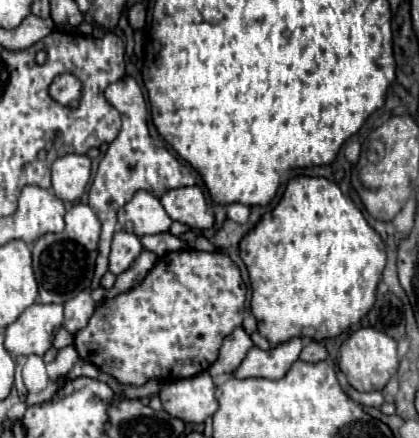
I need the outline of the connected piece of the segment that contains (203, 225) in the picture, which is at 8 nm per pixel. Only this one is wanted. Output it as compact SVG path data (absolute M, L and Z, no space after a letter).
M199 186L169 190L161 196L161 204L167 210L167 214L181 224L187 224L197 230L213 228L215 216L207 208L205 196Z

